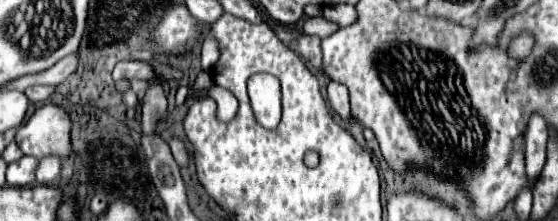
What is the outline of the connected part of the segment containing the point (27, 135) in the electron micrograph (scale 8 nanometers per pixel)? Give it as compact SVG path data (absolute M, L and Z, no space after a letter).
M46 103L38 107L24 125L18 127L16 141L24 155L32 155L36 159L56 155L64 161L72 155L70 129L70 113L58 105Z

